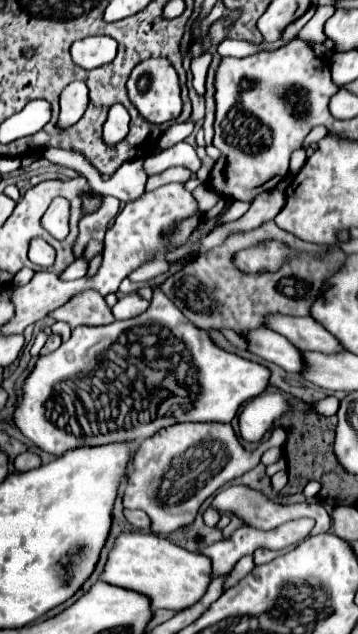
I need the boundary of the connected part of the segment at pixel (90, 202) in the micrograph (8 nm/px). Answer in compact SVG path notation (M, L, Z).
M94 193L93 195L83 194L81 196L81 199L83 202L84 215L88 215L91 214L92 212L95 212L100 207L102 195L98 193Z

